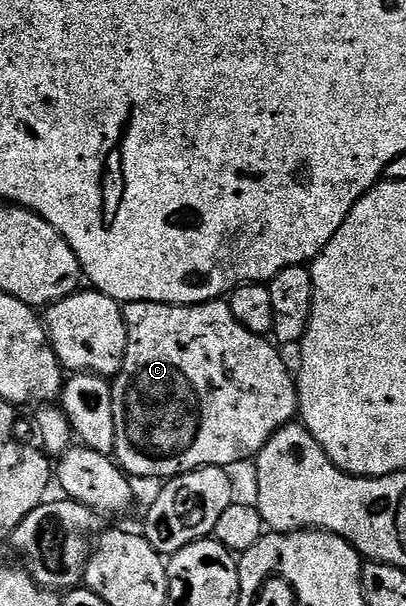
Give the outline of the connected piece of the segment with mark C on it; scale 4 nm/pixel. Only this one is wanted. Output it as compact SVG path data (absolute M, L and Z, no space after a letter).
M212 301L194 305L129 303L123 307L123 320L127 326L125 361L119 374L114 376L111 383L113 421L117 425L114 458L132 480L159 479L158 481L166 481L202 467L231 469L234 463L239 463L242 459L254 460L260 449L296 418L299 410L299 389L292 368L291 371L287 368L286 361L279 356L278 349L280 350L280 348L270 338L249 333L249 329L245 329L245 325L241 325L237 321L237 317L233 317L230 302Z

